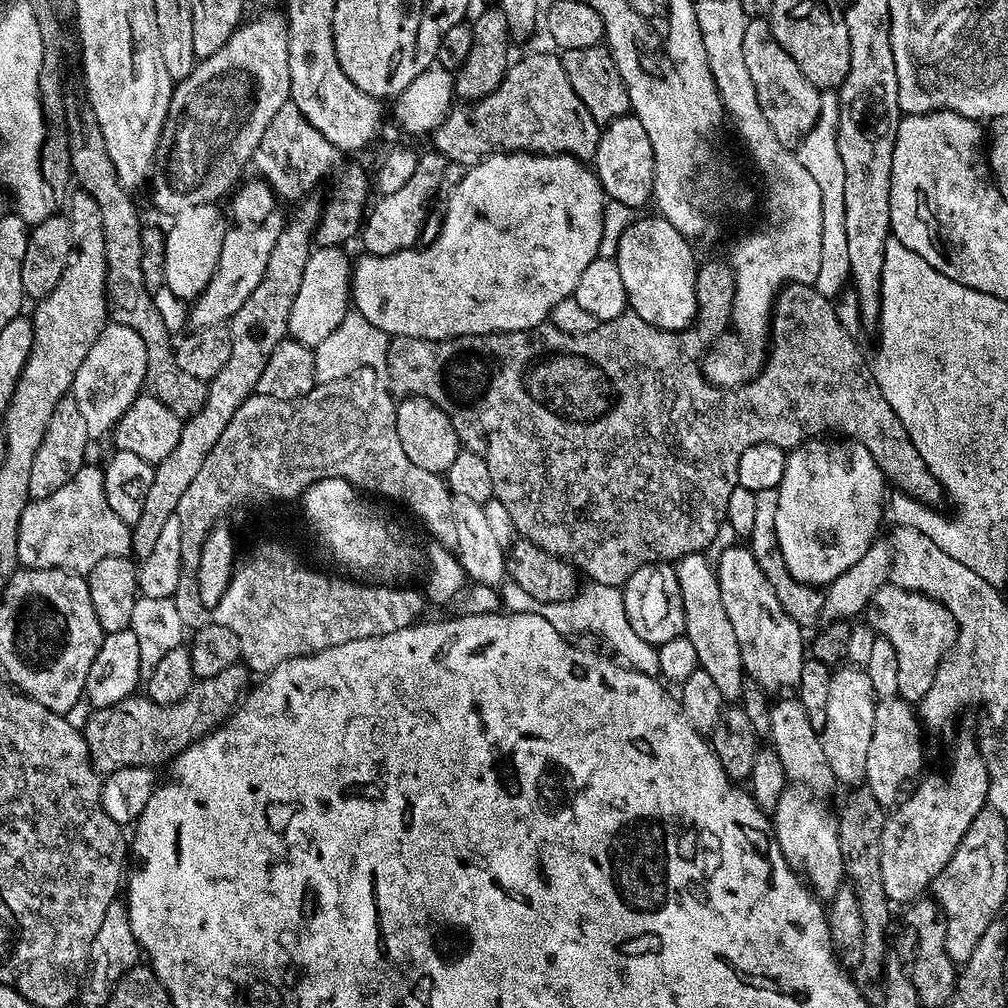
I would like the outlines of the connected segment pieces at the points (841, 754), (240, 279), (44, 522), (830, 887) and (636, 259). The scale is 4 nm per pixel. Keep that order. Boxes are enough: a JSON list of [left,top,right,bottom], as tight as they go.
[[820,666,877,786],[188,210,285,329],[18,466,131,574],[770,786,846,902],[615,214,698,334]]

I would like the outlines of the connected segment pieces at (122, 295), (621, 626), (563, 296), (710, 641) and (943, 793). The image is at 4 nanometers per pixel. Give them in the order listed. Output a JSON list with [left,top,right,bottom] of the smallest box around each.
[[64,90,208,418],[498,578,659,677],[350,152,606,340],[675,552,746,698],[882,736,988,906]]

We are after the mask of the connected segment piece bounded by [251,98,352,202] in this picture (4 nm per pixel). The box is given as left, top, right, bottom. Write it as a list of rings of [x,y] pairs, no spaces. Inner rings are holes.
[[[289,98],[266,126],[266,131],[252,155],[251,163],[253,169],[257,170],[255,173],[267,181],[281,201],[296,202],[303,196],[313,193],[310,191],[317,186],[322,176],[336,167],[334,180],[344,180],[344,176],[352,172],[352,162],[341,165],[340,159],[342,159],[340,149],[326,139],[321,131],[314,129]]]

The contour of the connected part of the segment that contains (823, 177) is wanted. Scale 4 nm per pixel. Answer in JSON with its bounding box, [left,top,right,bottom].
[796,129,849,299]

